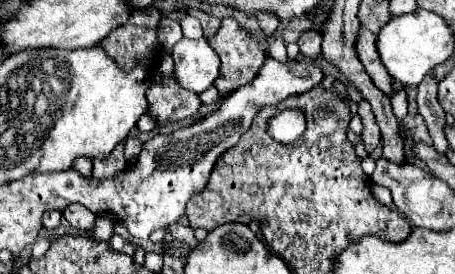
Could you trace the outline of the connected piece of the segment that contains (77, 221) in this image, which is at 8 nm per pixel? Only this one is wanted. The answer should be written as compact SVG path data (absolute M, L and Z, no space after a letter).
M69 204L65 210L63 210L63 216L67 218L67 222L83 232L87 232L91 228L91 224L95 222L95 214L87 208L83 208L81 204Z

